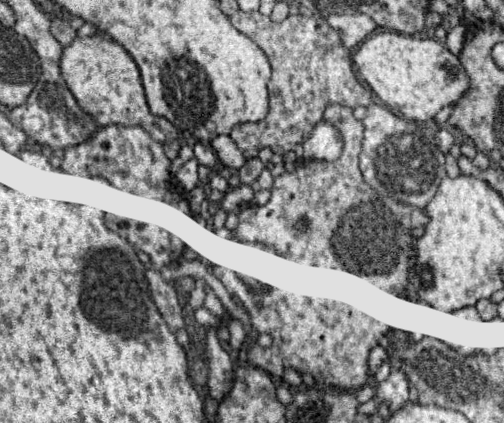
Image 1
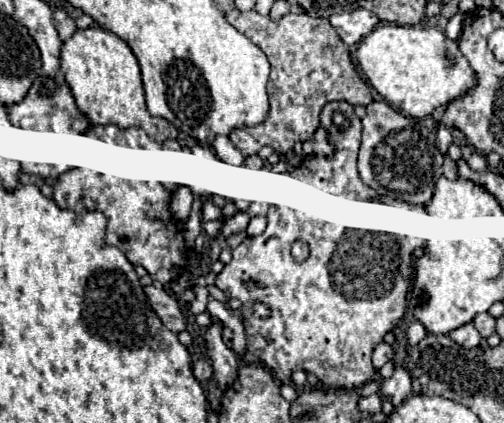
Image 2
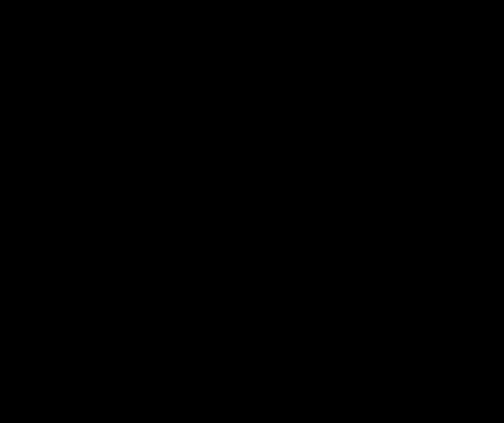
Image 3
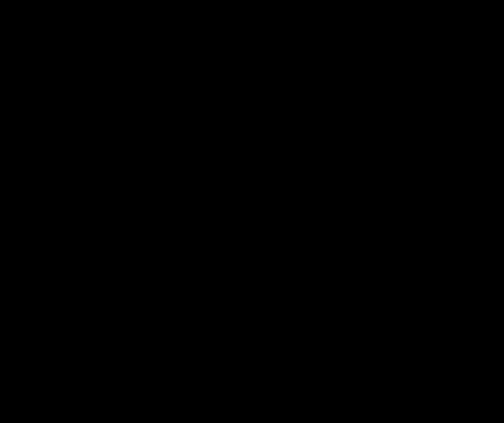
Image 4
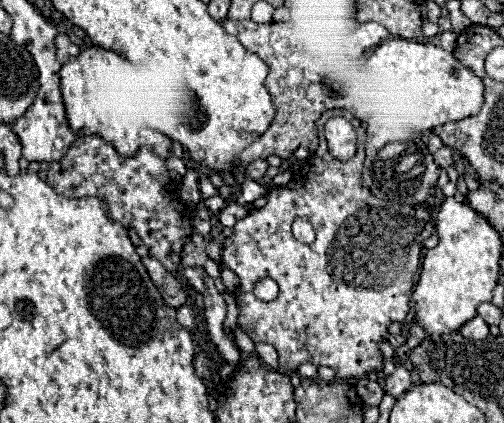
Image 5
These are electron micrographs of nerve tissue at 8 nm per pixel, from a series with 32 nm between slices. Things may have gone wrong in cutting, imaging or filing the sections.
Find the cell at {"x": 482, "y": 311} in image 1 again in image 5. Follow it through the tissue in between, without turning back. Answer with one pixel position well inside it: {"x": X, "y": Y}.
{"x": 493, "y": 316}

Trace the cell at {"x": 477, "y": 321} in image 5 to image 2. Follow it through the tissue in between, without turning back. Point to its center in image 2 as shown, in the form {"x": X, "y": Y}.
{"x": 466, "y": 335}

